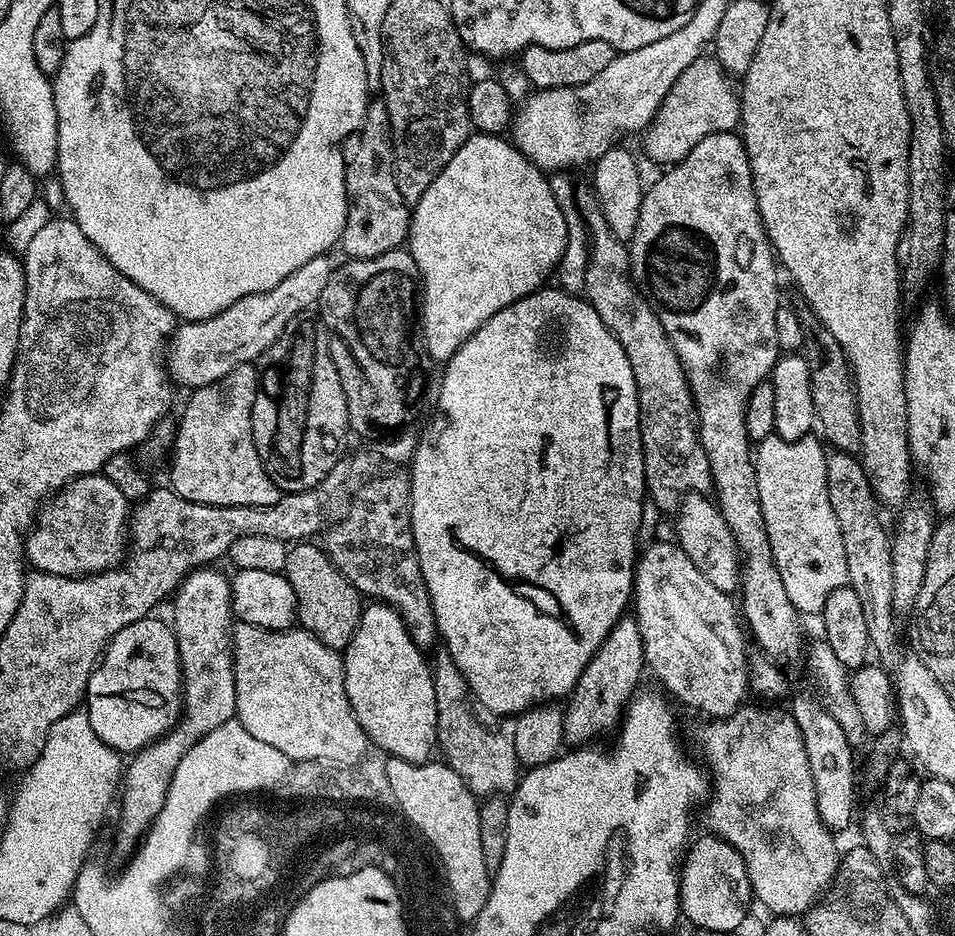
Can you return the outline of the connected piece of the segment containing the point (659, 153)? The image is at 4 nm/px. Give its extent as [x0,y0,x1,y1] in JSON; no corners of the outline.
[643,54,740,166]

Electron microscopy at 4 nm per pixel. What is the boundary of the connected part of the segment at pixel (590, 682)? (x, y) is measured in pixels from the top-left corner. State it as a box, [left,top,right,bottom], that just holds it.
[564,614,645,746]

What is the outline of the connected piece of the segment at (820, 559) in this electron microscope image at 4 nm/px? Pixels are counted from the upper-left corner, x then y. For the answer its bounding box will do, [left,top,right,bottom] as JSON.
[754,434,849,616]

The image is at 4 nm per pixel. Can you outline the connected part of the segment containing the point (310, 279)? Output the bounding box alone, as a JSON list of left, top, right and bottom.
[166,255,334,390]

